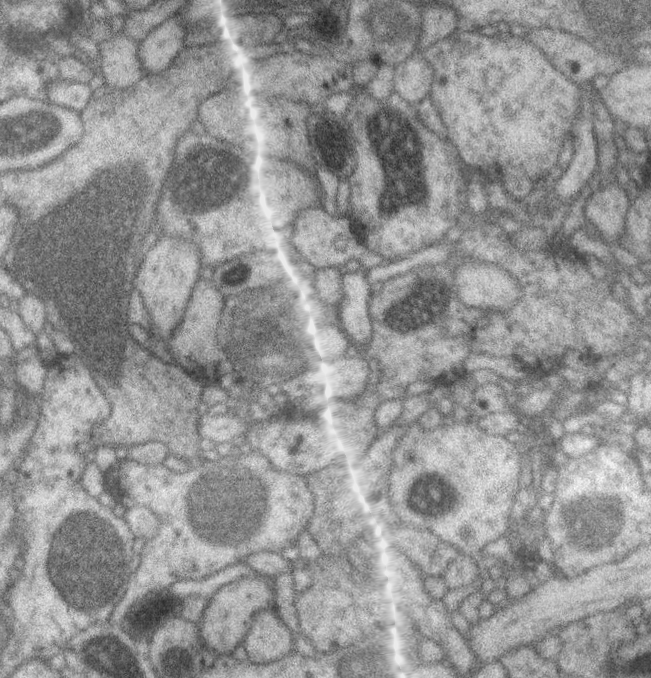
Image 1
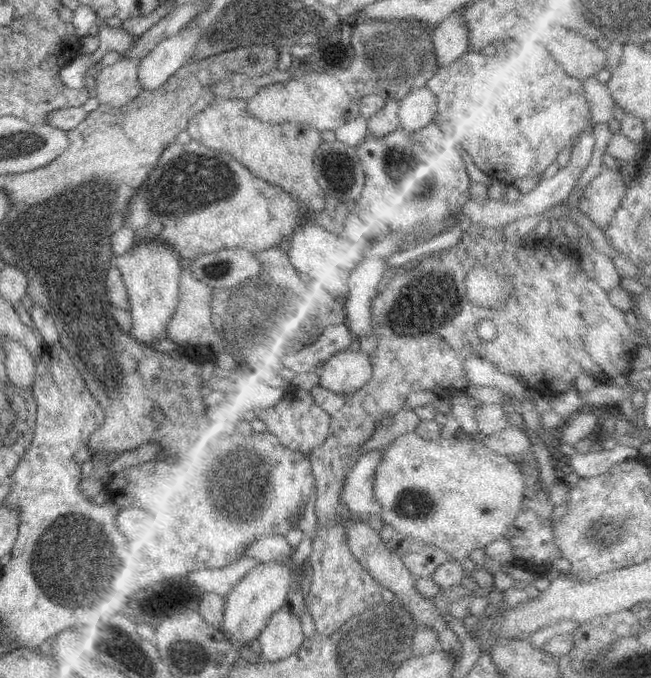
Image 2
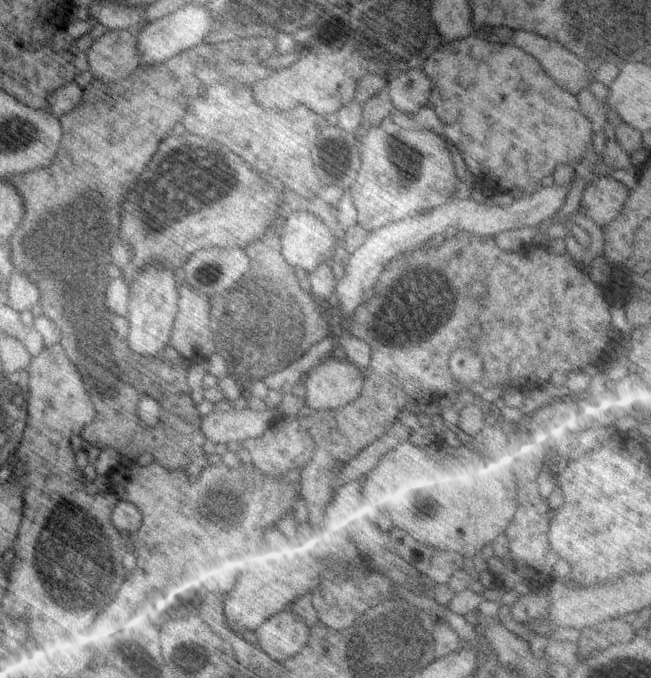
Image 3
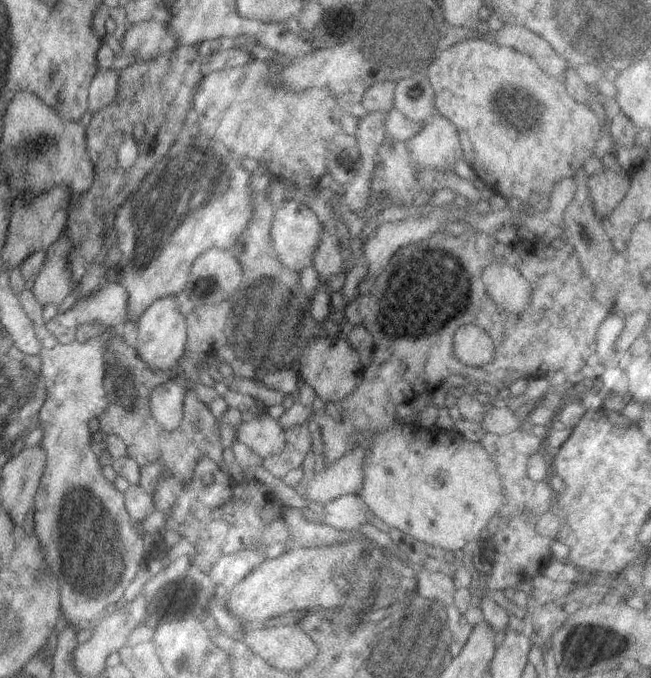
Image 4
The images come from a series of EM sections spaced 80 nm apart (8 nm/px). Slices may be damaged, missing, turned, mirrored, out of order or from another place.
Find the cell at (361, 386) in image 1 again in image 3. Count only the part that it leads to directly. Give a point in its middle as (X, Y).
(332, 384)

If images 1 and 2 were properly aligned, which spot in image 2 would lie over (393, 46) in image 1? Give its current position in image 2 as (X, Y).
(402, 78)

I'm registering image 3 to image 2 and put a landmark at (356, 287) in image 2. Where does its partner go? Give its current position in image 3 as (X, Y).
(342, 296)

